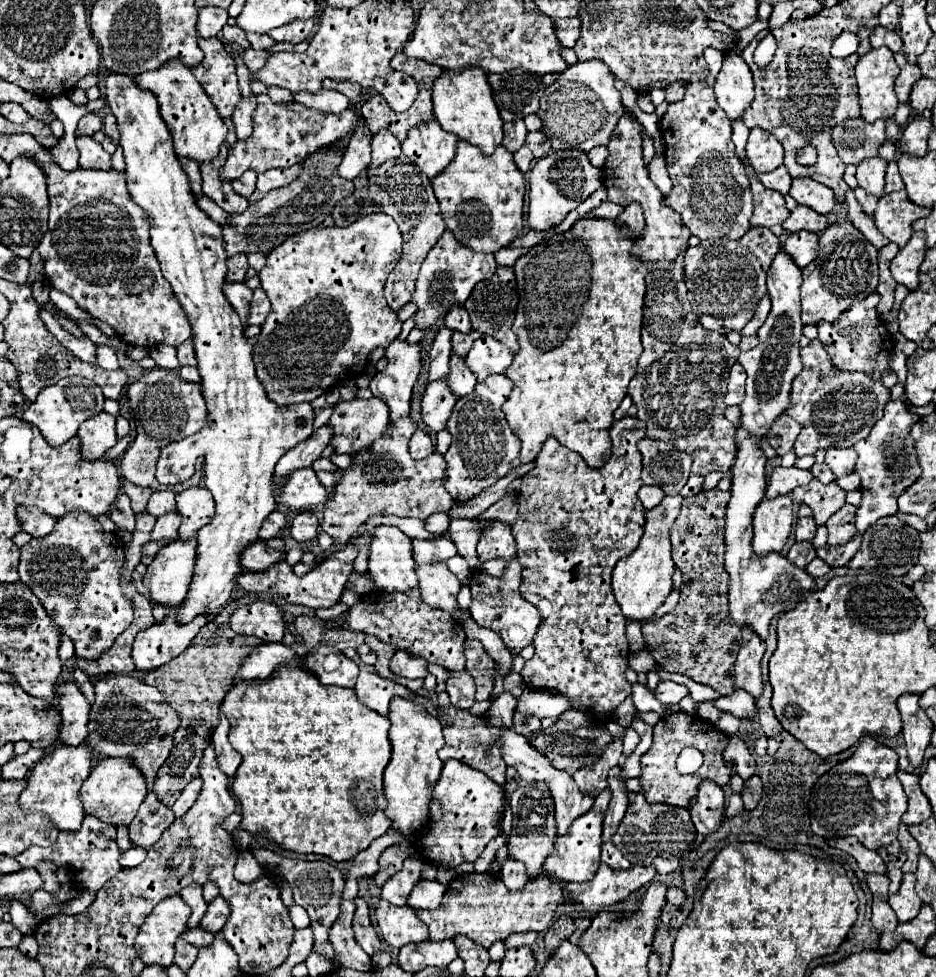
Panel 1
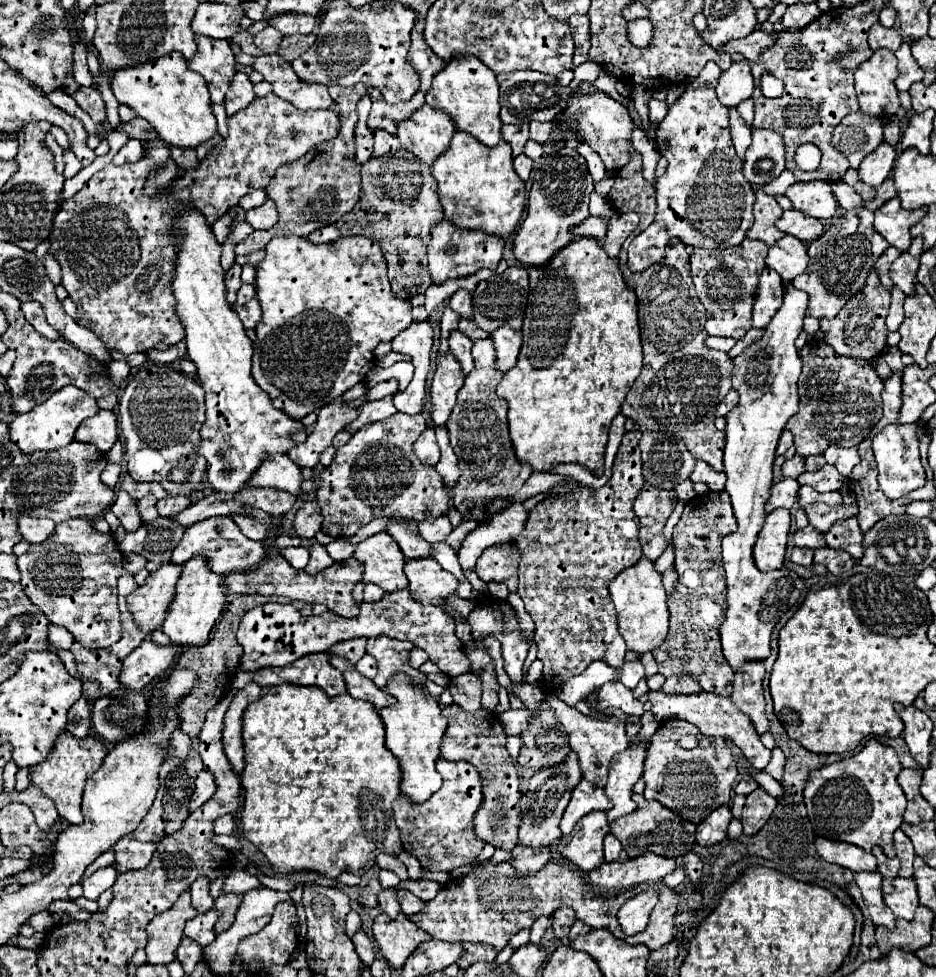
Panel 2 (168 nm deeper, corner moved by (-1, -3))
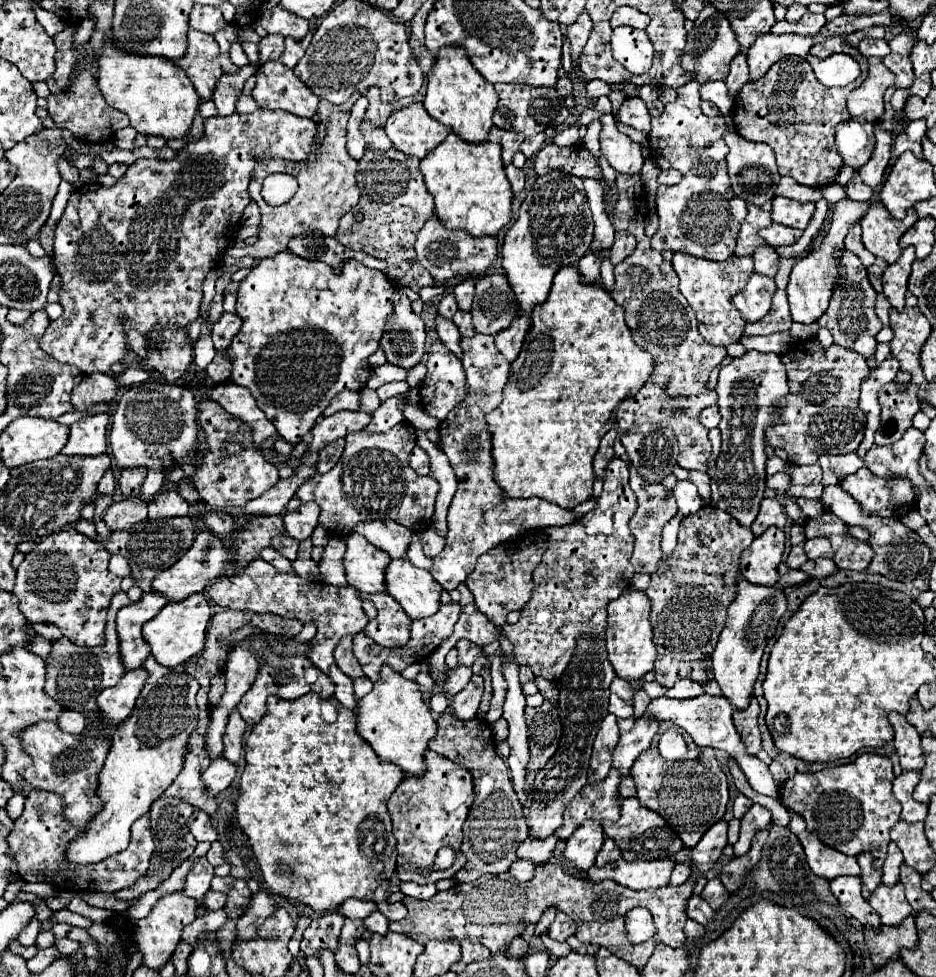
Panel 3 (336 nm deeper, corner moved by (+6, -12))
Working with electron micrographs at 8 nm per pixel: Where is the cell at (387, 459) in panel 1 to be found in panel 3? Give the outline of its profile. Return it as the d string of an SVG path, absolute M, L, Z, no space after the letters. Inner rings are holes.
M399 423L387 433L349 433L339 463L329 473L309 477L309 481L299 485L295 497L303 503L315 501L321 507L319 525L335 539L345 539L357 523L375 519L391 519L413 533L421 533L431 527L439 485L435 479L421 477L409 467L409 453L415 447L415 439L417 435L411 423Z

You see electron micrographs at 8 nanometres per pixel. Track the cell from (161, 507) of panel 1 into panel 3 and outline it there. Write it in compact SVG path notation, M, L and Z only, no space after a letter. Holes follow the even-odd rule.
M177 491L159 493L149 503L149 517L151 519L165 519L165 517L181 517L189 515L189 503Z

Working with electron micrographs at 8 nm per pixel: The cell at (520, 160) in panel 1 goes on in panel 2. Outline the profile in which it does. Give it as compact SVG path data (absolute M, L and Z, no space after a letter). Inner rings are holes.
M520 154L520 156L516 156L516 158L514 158L514 168L516 168L518 176L526 182L526 180L528 180L528 176L530 176L530 170L532 170L532 160L530 160L528 156Z

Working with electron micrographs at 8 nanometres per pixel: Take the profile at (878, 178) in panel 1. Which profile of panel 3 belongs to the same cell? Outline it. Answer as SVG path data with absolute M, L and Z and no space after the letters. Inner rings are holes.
M875 123L875 139L877 139L877 143L875 143L875 151L873 151L871 159L859 169L861 179L871 189L877 189L883 183L885 169L887 169L889 159L891 159L891 143L893 143L891 133L883 131L879 127L879 123Z

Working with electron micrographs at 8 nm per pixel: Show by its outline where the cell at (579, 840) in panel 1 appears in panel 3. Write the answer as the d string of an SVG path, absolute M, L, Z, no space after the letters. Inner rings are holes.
M583 821L579 829L565 841L563 857L577 869L587 871L595 865L595 857L603 845L603 829L599 821Z

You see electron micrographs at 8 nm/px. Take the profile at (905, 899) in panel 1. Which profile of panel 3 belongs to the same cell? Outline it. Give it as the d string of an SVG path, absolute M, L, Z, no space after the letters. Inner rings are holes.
M901 883L893 887L879 885L879 889L875 889L875 893L871 895L869 905L879 913L883 925L901 925L901 921L913 911L905 899Z

